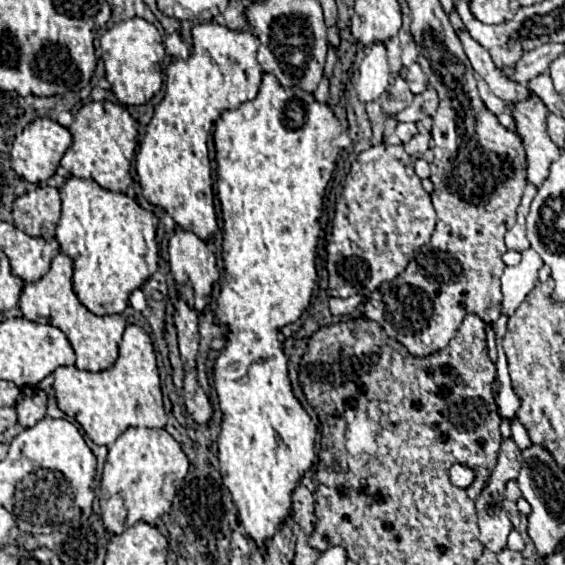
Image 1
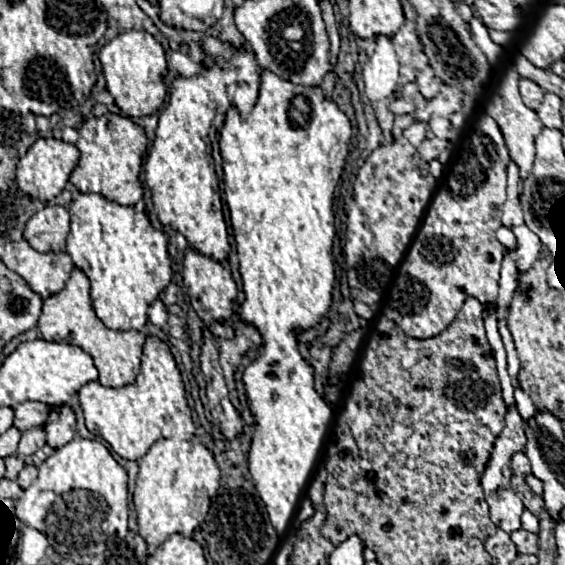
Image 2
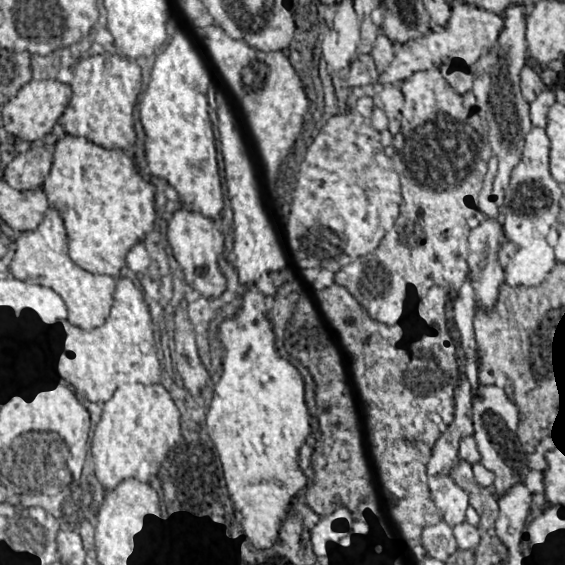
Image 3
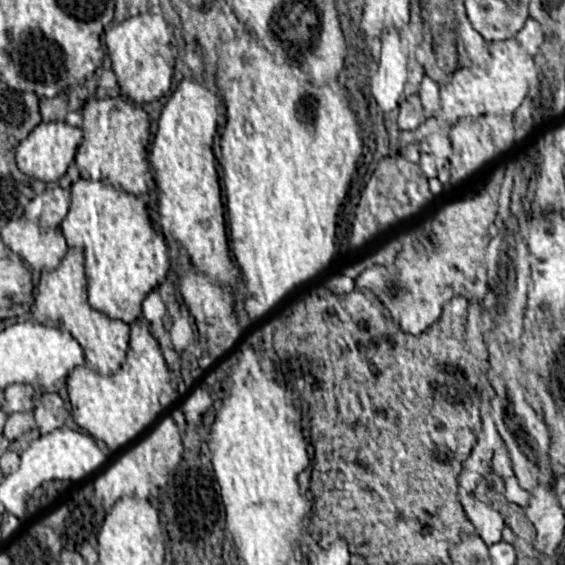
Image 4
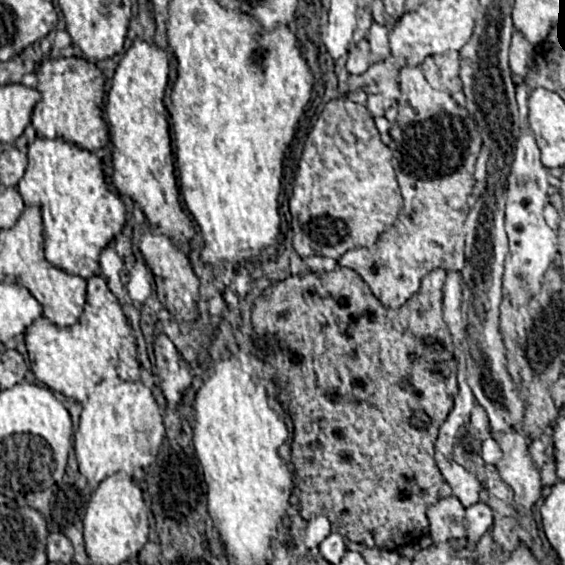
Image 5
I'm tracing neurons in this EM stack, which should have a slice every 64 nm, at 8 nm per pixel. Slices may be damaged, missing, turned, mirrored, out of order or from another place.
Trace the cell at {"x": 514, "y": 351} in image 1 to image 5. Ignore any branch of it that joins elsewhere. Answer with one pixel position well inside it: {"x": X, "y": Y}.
{"x": 538, "y": 336}

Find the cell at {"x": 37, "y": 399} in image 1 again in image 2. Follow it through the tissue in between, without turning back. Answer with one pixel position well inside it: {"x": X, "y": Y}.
{"x": 61, "y": 426}

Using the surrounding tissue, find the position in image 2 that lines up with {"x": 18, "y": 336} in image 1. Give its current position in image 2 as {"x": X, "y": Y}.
{"x": 39, "y": 360}

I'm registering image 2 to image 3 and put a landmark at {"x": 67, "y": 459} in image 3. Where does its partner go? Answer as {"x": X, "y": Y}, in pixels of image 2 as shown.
{"x": 110, "y": 515}

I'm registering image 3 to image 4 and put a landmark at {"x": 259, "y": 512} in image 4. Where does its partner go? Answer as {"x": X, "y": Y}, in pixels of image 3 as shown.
{"x": 261, "y": 487}

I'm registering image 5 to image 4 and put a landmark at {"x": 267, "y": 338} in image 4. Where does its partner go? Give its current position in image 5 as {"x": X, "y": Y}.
{"x": 245, "y": 315}

